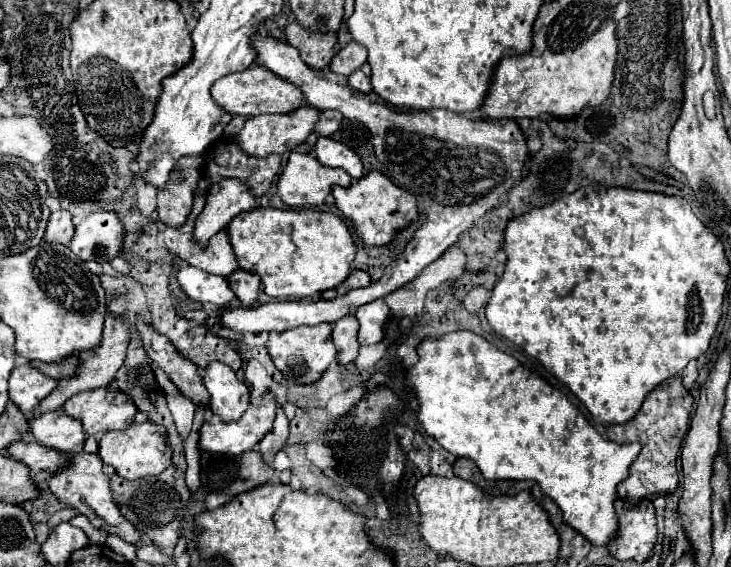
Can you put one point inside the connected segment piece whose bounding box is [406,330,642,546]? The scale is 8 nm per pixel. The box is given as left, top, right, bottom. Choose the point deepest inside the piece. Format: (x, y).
(478, 402)

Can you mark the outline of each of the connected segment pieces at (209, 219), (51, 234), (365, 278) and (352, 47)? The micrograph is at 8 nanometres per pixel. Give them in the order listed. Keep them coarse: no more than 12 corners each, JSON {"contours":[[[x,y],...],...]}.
{"contours":[[[242,182],[212,186],[194,222],[194,240],[206,242],[256,200]],[[66,210],[52,212],[46,242],[70,244],[72,216]],[[352,270],[352,274],[322,298],[334,298],[354,288],[370,284],[370,276],[364,270]],[[356,42],[342,48],[330,70],[350,76],[366,62],[366,48]]]}

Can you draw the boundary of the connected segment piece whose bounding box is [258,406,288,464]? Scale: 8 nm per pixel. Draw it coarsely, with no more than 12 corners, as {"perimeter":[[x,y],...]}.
{"perimeter":[[278,406],[272,430],[258,442],[268,464],[286,446],[288,418]]}

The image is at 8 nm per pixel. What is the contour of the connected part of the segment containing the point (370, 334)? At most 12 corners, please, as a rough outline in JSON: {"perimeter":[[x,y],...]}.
{"perimeter":[[384,300],[358,306],[358,342],[384,340],[382,326],[390,318]]}

